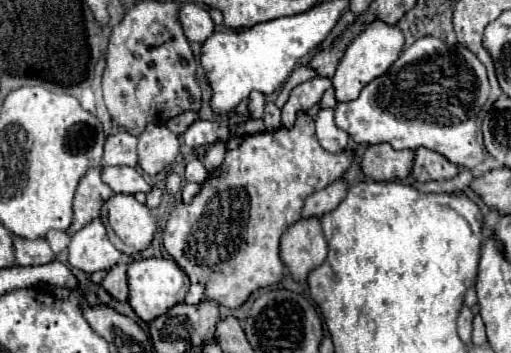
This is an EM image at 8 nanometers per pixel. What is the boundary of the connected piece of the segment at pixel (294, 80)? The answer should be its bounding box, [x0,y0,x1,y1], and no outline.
[275,65,316,108]

